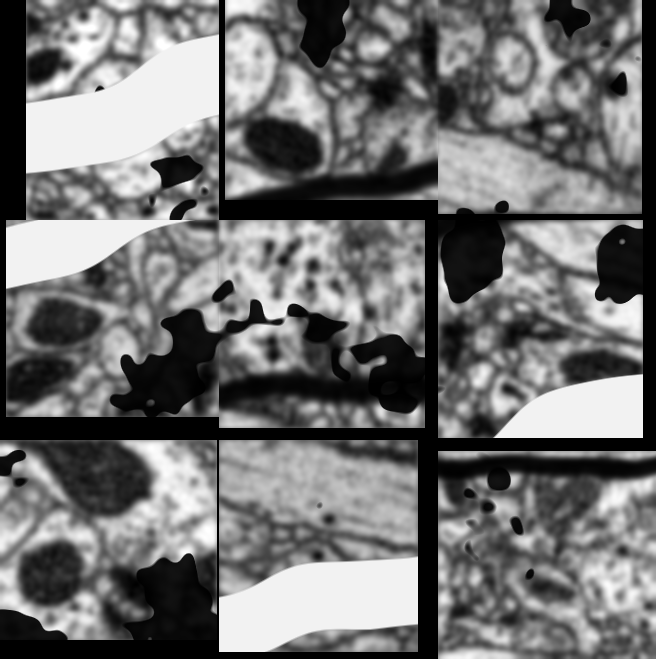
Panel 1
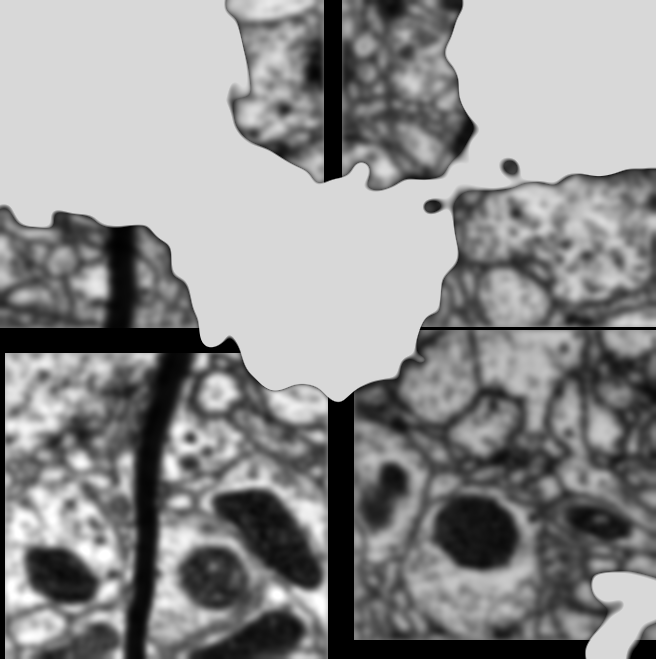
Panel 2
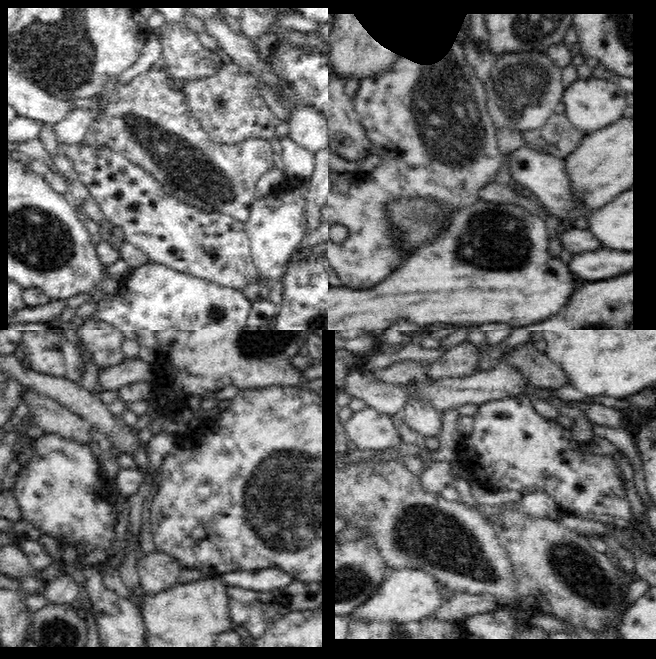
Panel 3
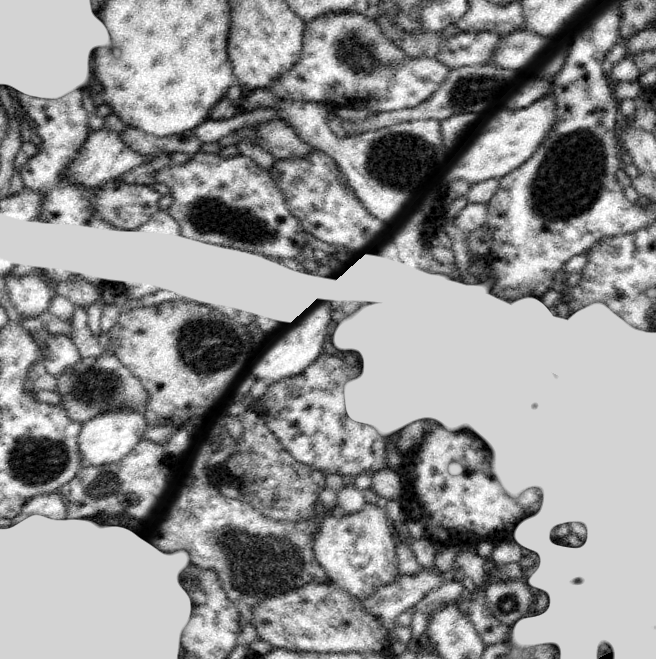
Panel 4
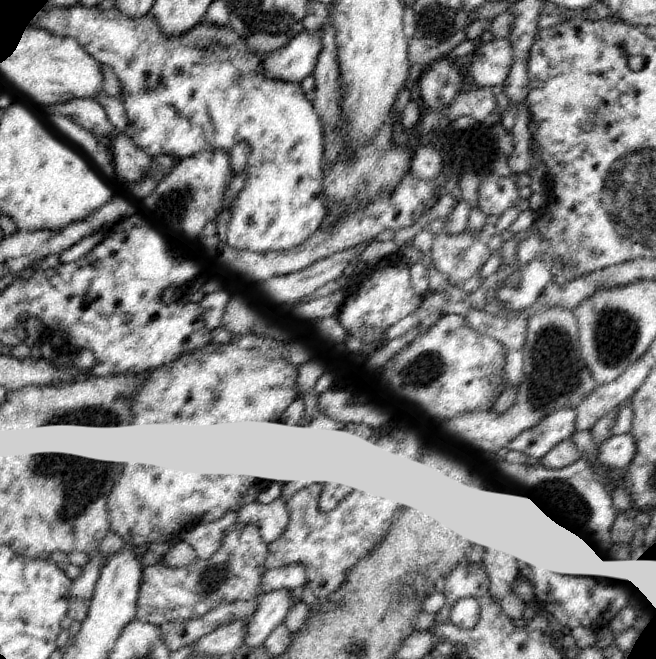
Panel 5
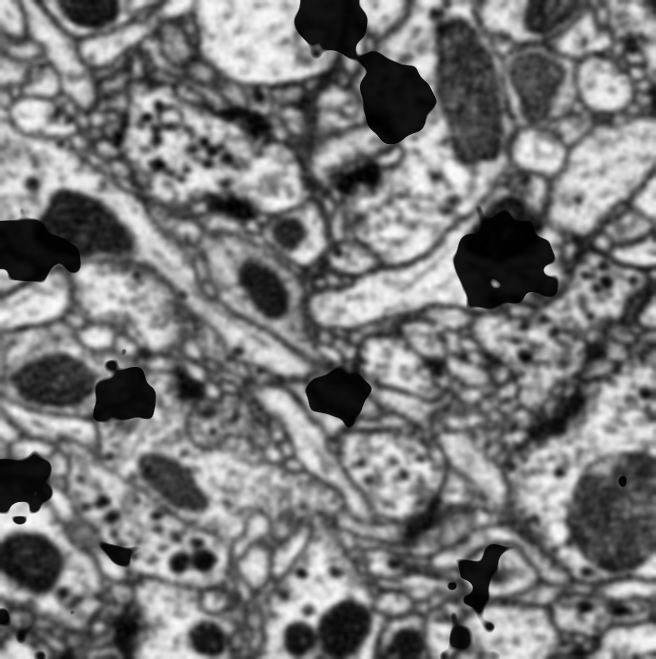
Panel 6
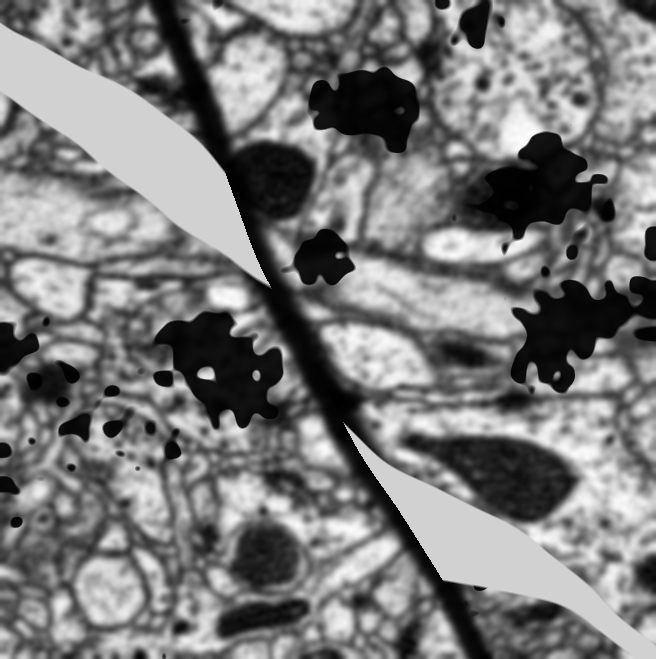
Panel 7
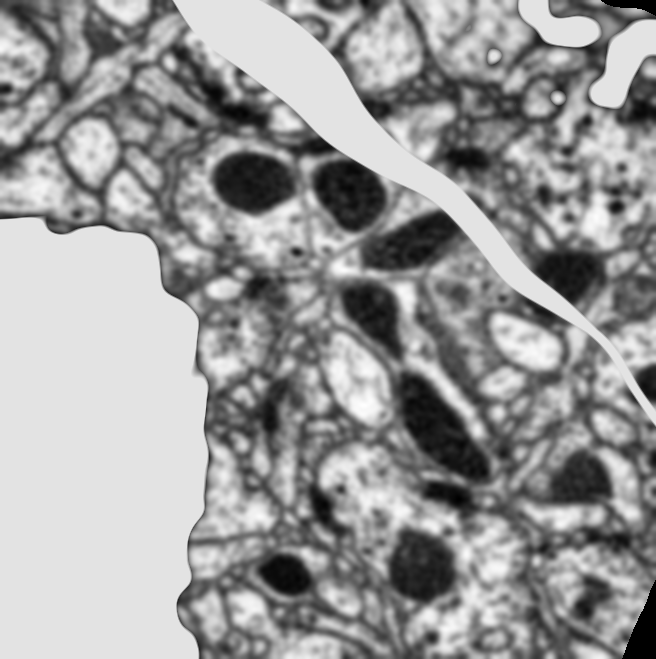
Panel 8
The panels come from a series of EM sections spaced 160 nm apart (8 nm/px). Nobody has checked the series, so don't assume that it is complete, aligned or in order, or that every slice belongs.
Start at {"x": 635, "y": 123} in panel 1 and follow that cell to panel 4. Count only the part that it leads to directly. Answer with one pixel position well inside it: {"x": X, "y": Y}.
{"x": 266, "y": 37}

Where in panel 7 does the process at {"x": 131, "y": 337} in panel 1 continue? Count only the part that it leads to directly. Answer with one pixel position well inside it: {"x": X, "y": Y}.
{"x": 337, "y": 622}

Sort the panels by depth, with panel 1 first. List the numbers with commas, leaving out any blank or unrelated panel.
1, 7, 8, 2, 4, 3, 6, 5

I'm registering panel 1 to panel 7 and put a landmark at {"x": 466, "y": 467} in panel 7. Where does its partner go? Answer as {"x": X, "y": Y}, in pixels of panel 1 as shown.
{"x": 44, "y": 453}

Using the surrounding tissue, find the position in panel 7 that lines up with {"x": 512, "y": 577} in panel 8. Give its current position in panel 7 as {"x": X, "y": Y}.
{"x": 603, "y": 454}

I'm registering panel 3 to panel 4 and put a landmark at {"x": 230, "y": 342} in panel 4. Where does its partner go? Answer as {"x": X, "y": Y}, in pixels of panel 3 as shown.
{"x": 581, "y": 563}

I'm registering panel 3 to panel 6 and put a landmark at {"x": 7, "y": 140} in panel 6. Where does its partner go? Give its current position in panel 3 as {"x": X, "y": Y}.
{"x": 342, "y": 449}

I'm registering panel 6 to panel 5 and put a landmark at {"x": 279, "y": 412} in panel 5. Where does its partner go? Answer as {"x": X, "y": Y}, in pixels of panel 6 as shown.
{"x": 178, "y": 355}

